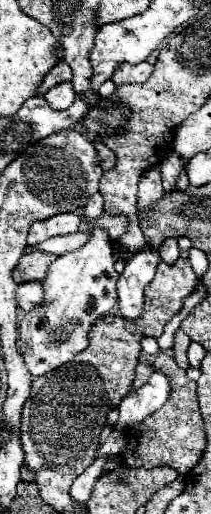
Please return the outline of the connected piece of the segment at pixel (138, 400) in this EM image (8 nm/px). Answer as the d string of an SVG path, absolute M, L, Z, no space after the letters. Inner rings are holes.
M156 370L142 388L138 388L122 398L122 402L118 406L120 418L114 424L114 430L126 432L128 428L140 424L146 416L150 416L158 408L162 408L162 404L166 404L168 396L170 396L170 378L164 372Z

